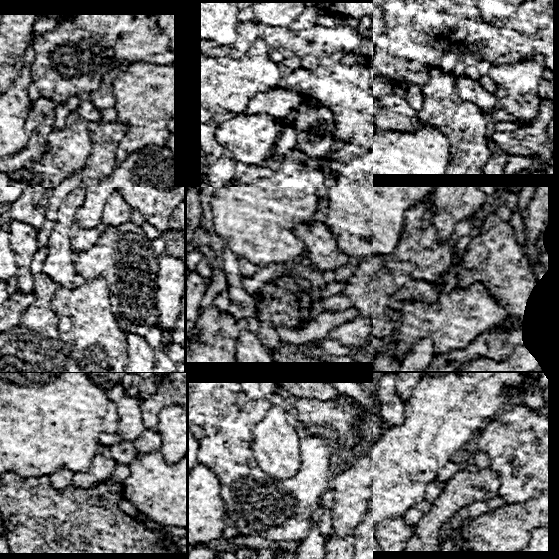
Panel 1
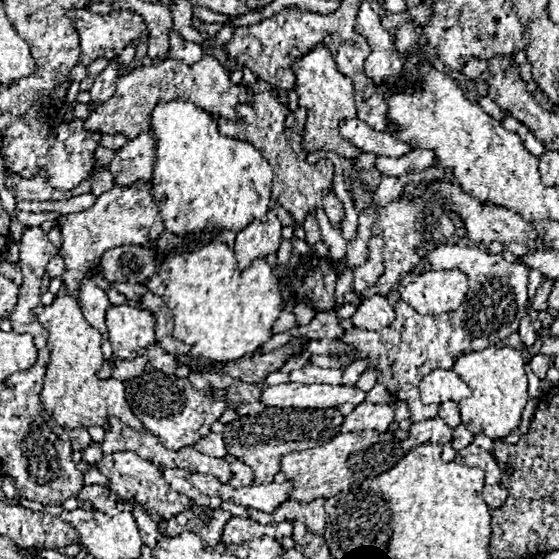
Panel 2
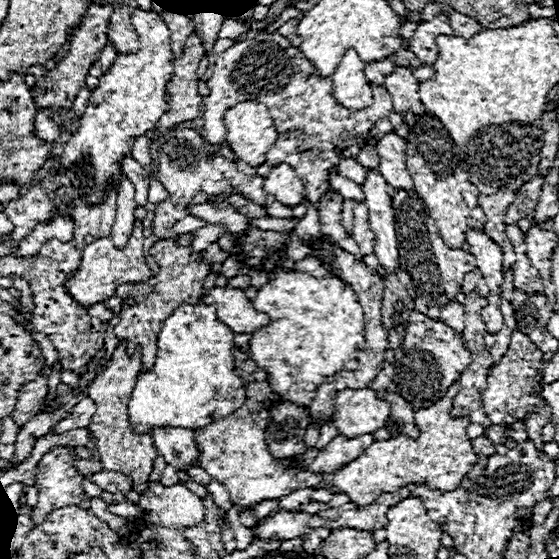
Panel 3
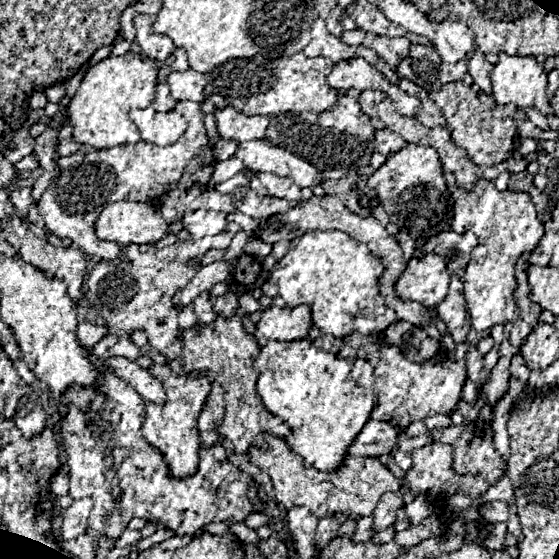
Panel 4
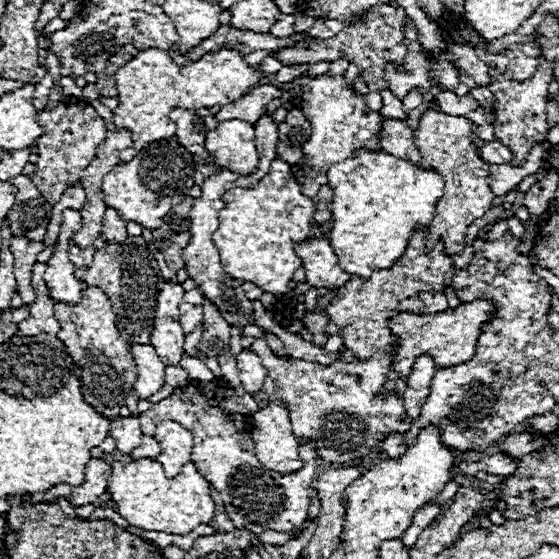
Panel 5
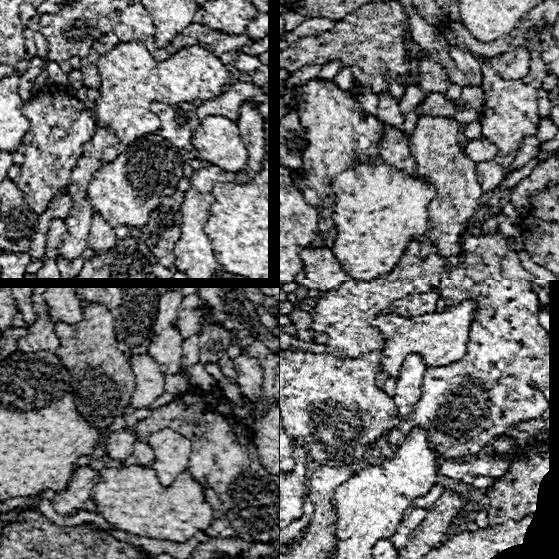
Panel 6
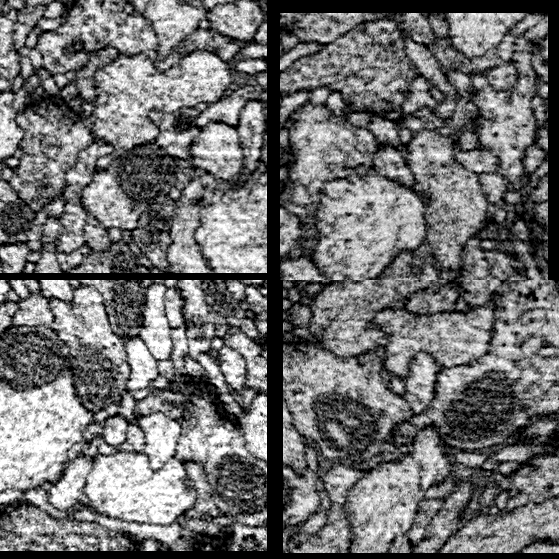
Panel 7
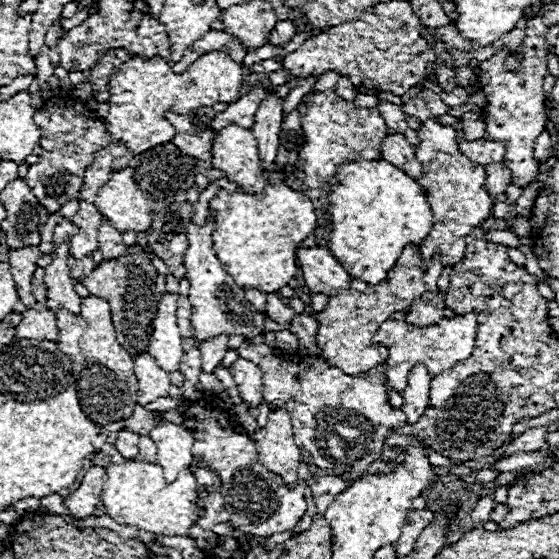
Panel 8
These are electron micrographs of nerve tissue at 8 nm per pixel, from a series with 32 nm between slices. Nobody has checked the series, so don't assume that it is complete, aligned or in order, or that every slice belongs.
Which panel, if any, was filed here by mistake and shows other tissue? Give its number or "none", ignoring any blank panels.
none

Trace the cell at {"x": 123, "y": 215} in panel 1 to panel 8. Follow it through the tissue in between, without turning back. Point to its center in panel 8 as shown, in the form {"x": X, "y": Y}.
{"x": 110, "y": 241}

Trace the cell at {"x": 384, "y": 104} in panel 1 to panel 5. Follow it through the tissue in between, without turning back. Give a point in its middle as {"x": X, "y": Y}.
{"x": 398, "y": 139}

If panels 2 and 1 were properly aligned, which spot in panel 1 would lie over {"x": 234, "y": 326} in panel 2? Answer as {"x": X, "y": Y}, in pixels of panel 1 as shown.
{"x": 245, "y": 226}

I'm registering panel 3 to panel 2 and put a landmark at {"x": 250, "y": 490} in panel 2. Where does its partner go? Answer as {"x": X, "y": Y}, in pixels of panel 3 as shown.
{"x": 486, "y": 277}

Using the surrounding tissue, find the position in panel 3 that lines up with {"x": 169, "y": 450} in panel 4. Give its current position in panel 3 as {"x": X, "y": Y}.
{"x": 89, "y": 272}

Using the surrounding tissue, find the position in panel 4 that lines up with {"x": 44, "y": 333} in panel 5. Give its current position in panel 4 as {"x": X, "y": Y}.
{"x": 307, "y": 40}

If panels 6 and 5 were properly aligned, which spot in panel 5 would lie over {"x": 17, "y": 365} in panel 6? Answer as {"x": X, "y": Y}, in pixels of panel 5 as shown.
{"x": 19, "y": 350}

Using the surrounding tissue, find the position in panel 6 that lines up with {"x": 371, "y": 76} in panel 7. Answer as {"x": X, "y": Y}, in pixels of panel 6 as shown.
{"x": 378, "y": 56}

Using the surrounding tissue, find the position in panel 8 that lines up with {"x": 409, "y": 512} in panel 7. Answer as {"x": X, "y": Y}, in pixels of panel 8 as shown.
{"x": 398, "y": 521}

